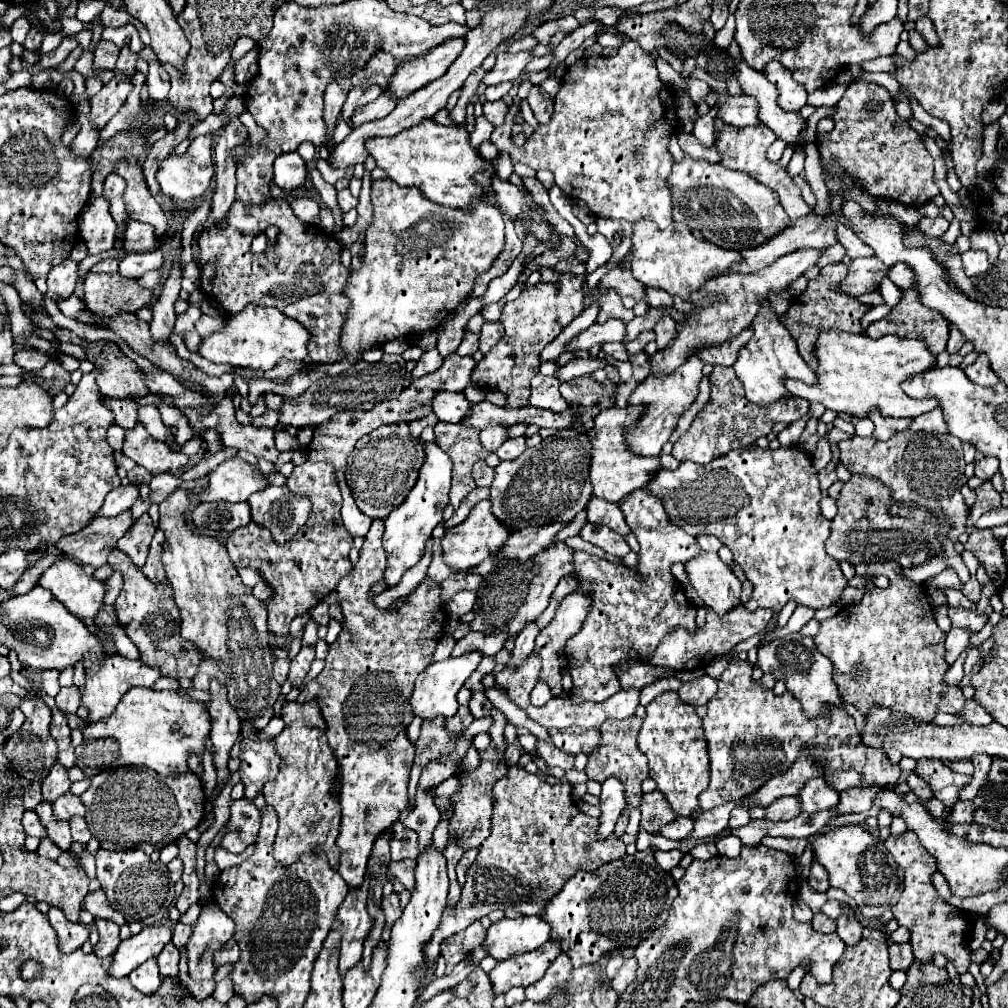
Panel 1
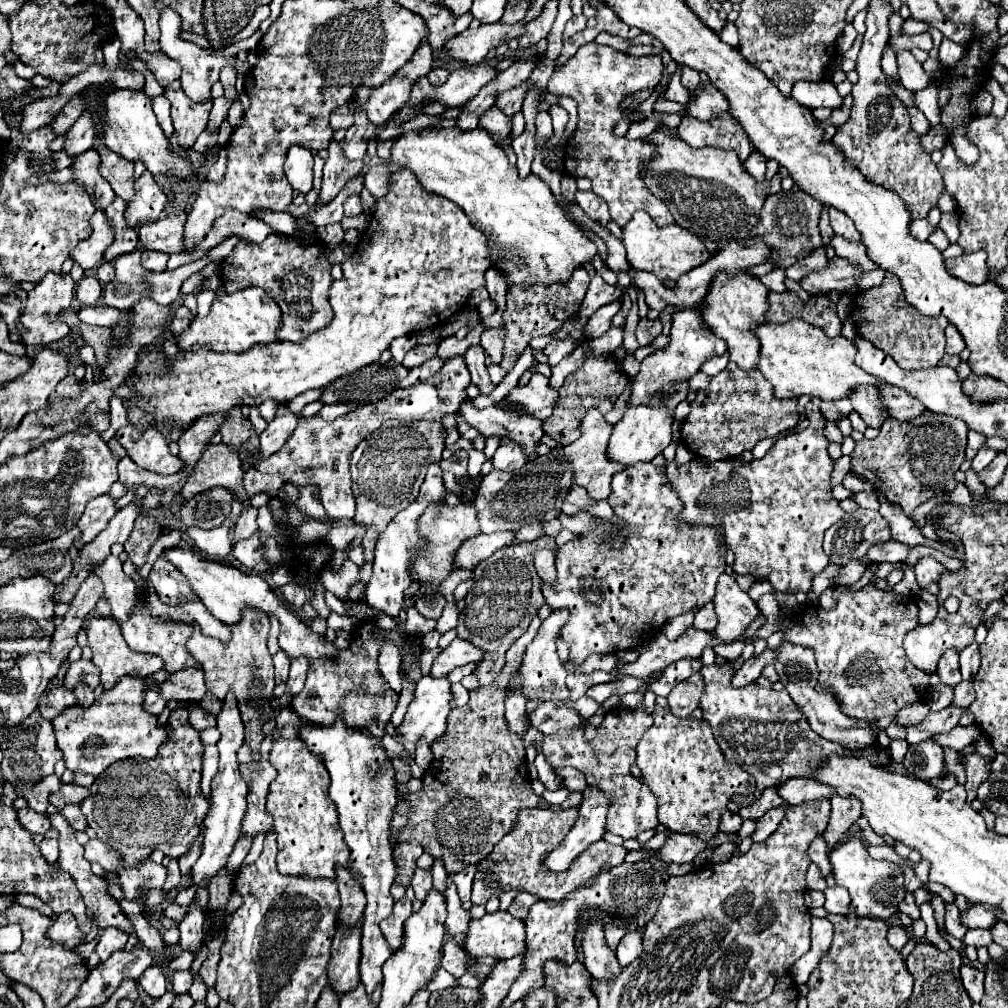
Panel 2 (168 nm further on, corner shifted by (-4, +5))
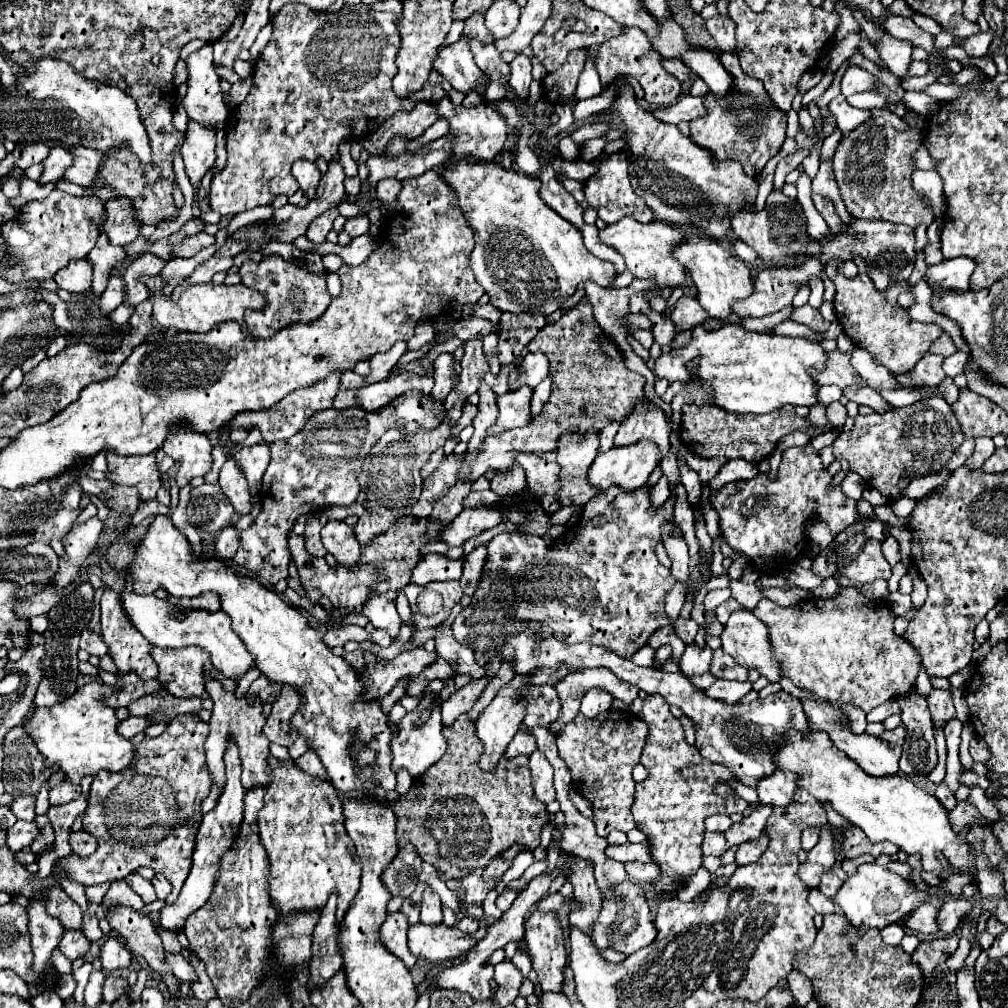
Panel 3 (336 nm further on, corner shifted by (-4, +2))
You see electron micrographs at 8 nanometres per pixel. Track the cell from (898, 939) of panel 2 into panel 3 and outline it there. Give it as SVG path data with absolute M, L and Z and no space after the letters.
M892 923L892 925L884 927L884 929L880 929L880 933L882 933L882 941L886 945L894 945L894 947L898 947L902 943L904 935L906 935L904 929L902 929L902 925L898 925L898 923Z

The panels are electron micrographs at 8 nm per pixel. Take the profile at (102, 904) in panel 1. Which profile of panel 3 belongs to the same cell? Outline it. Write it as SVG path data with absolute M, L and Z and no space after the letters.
M166 951L166 959L164 959L164 961L172 967L174 975L176 975L182 983L192 983L192 981L196 979L194 969L188 965L188 961L186 961L180 953L168 953L168 951Z

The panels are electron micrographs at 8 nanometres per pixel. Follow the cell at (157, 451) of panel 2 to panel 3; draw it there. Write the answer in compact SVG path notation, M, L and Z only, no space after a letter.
M114 451L106 453L110 469L114 469L114 475L110 481L118 485L132 485L138 487L140 499L150 501L156 497L156 491L160 489L160 471L156 465L156 453L148 455L114 455Z

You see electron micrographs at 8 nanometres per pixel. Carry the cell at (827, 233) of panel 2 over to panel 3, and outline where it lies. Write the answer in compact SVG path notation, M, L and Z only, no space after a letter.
M830 259L826 263L826 273L830 281L836 285L836 299L834 299L834 311L844 327L844 333L854 341L854 345L868 349L878 363L892 369L896 375L904 375L906 371L912 371L912 367L928 353L930 345L938 339L944 329L936 323L920 323L910 319L902 309L890 307L882 293L876 291L874 283L868 279L868 275L860 275L860 281L854 278L846 278L838 269L844 261Z

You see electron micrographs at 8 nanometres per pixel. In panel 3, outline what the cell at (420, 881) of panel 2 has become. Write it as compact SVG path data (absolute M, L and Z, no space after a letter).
M426 887L424 895L422 895L422 907L420 907L420 921L434 925L442 921L442 909L440 909L440 897Z

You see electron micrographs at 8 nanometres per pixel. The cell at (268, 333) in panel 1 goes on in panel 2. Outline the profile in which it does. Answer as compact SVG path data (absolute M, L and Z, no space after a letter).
M256 286L238 290L234 294L222 294L214 298L210 314L204 318L194 318L194 322L176 336L176 344L182 350L196 350L200 344L216 352L246 352L254 344L276 342L276 328L280 326L278 304Z

